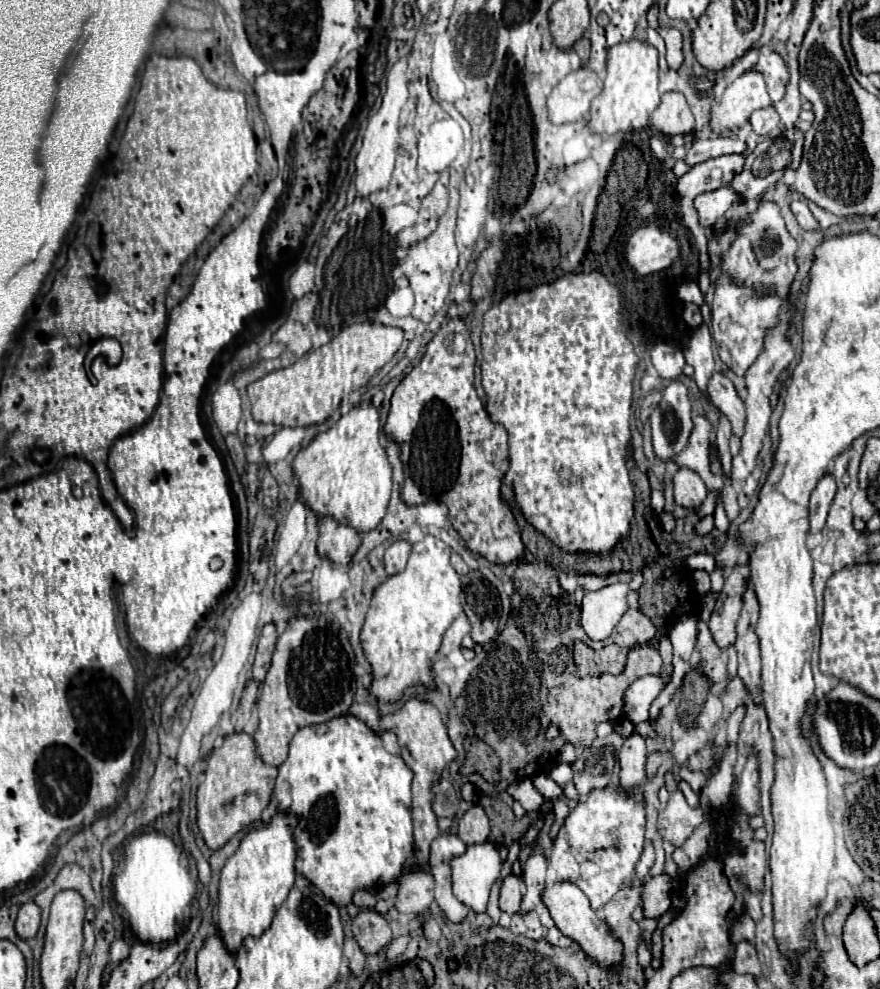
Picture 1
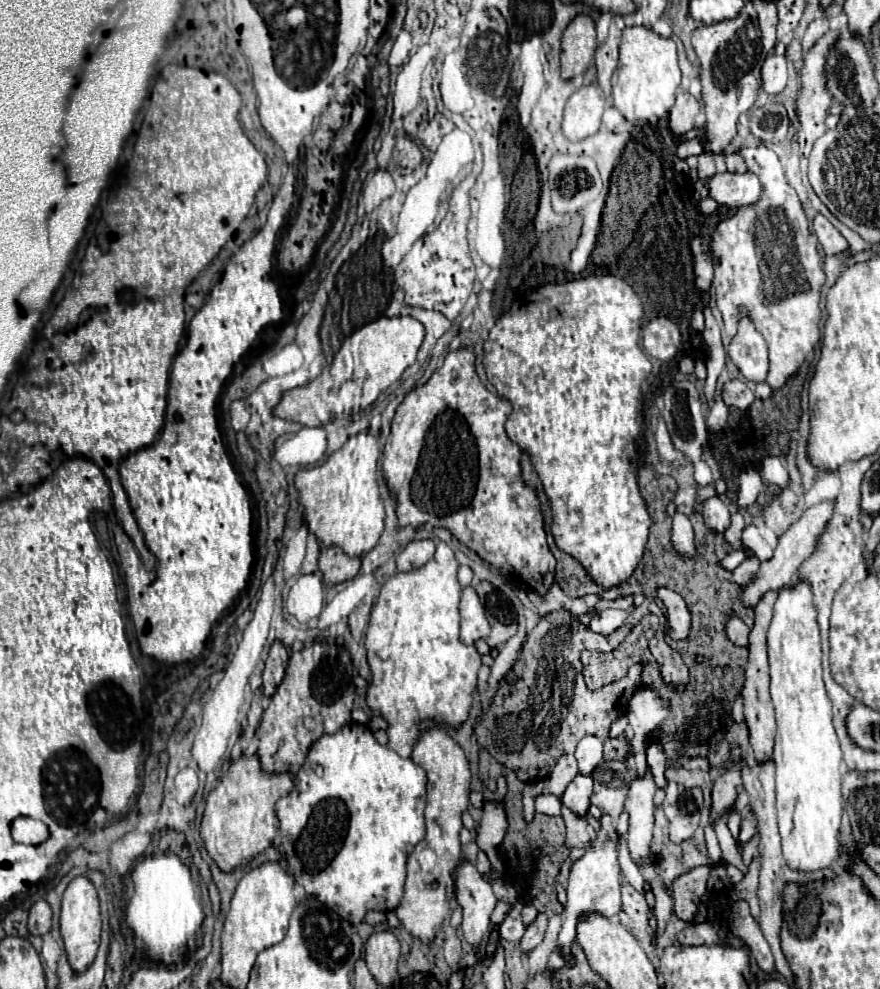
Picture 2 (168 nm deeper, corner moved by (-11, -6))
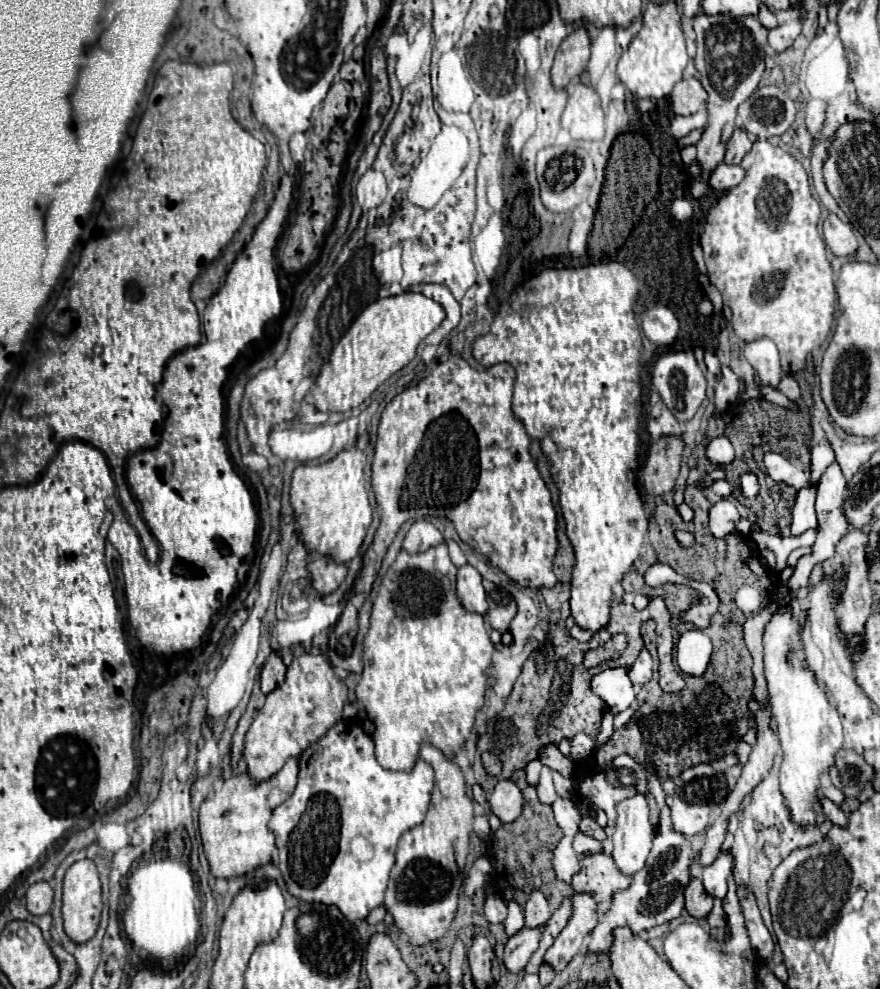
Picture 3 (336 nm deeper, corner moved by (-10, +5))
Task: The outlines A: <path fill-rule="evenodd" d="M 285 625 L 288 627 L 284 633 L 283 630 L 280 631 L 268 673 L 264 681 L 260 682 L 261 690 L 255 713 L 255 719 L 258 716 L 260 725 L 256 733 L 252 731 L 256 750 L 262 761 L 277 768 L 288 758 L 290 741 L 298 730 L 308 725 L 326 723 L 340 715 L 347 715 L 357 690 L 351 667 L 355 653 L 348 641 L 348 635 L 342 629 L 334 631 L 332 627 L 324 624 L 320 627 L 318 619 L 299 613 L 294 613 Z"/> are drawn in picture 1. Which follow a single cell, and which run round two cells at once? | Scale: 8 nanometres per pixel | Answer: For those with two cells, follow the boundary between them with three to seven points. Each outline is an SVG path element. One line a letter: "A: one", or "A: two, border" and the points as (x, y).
A: one

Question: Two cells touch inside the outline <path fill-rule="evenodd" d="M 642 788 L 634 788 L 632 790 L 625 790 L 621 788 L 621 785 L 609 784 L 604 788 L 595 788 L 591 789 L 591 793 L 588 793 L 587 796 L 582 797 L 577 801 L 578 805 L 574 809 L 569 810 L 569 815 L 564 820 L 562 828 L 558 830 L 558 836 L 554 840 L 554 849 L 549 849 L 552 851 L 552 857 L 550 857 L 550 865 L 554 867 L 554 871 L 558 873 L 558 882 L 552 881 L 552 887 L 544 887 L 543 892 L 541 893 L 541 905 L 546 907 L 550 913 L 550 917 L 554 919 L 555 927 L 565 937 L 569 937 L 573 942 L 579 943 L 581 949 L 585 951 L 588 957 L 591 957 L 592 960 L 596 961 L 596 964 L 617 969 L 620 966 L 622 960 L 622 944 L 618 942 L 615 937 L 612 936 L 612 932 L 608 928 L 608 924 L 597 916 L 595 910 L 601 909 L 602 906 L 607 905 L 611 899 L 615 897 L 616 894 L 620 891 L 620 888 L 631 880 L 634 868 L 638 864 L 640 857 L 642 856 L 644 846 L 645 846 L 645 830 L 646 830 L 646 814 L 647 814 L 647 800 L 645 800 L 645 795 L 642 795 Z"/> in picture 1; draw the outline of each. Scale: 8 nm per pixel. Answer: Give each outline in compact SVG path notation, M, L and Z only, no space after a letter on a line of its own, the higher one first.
M609 784L604 788L591 789L591 793L587 796L582 797L577 801L578 805L574 809L569 810L569 815L564 820L562 828L558 830L558 836L554 840L554 849L552 851L552 857L550 857L550 865L554 867L554 871L558 873L558 882L571 881L572 884L576 884L582 893L586 895L586 898L590 902L591 909L601 909L602 906L607 905L611 899L615 897L620 891L620 888L631 880L634 868L638 864L640 857L642 856L645 846L645 830L646 830L646 814L647 814L647 800L645 795L642 795L642 788L634 788L632 790L625 790L621 788L621 785Z
M552 881L552 887L544 887L541 893L541 905L548 909L550 917L554 919L555 927L565 937L579 943L581 949L596 961L596 964L612 969L619 968L622 960L622 944L612 936L608 924L597 916L595 910L591 909L586 895L576 884L572 884L571 881Z

